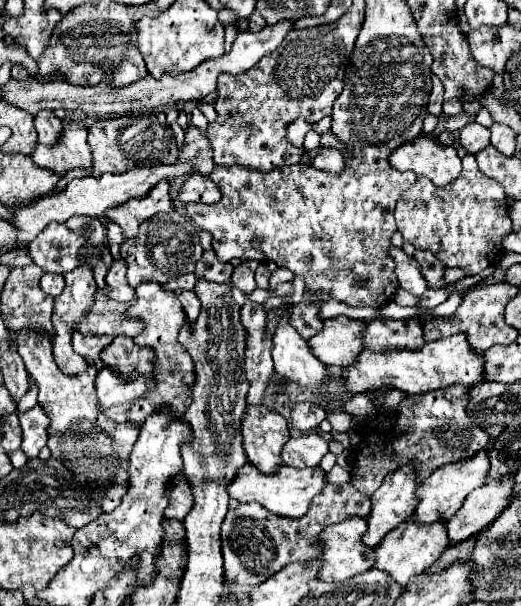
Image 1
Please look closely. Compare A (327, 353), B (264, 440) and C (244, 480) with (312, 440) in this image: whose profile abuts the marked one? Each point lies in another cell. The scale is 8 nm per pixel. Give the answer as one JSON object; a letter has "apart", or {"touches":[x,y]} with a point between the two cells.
{"A":"apart","B":{"touches":[281,449]},"C":{"touches":[299,468]}}

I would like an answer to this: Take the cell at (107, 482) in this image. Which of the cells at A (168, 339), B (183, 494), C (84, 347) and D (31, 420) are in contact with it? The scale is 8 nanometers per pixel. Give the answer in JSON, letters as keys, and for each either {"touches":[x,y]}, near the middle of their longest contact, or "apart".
{"A":{"touches":[132,424]},"B":"apart","C":{"touches":[93,364]},"D":{"touches":[48,424]}}

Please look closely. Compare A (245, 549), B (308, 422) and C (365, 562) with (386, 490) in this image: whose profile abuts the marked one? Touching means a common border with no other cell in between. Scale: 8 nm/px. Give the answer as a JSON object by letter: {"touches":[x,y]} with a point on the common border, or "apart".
{"A":{"touches":[371,507]},"B":"apart","C":{"touches":[363,535]}}

